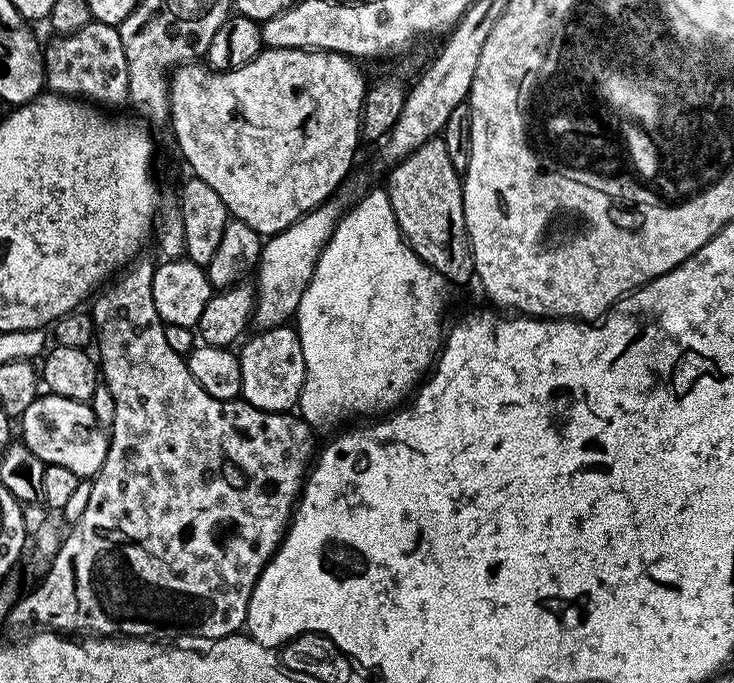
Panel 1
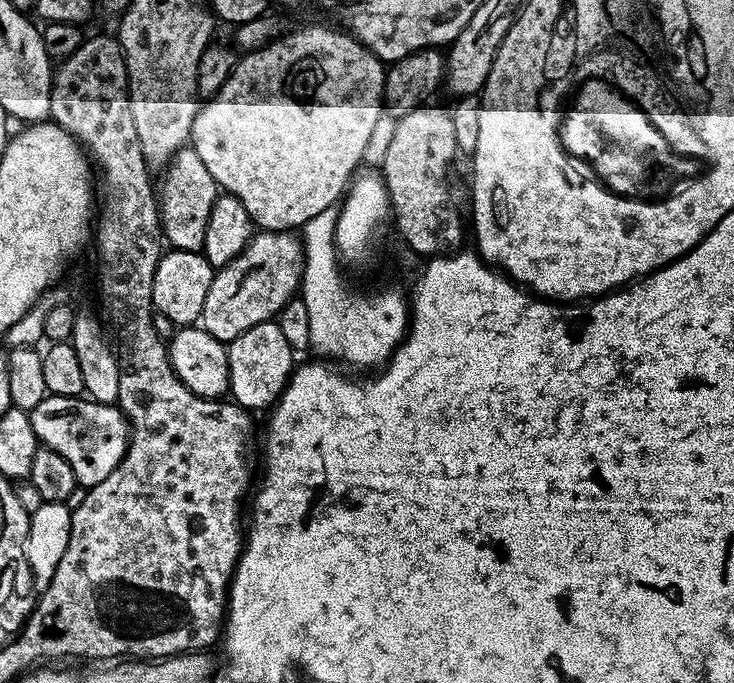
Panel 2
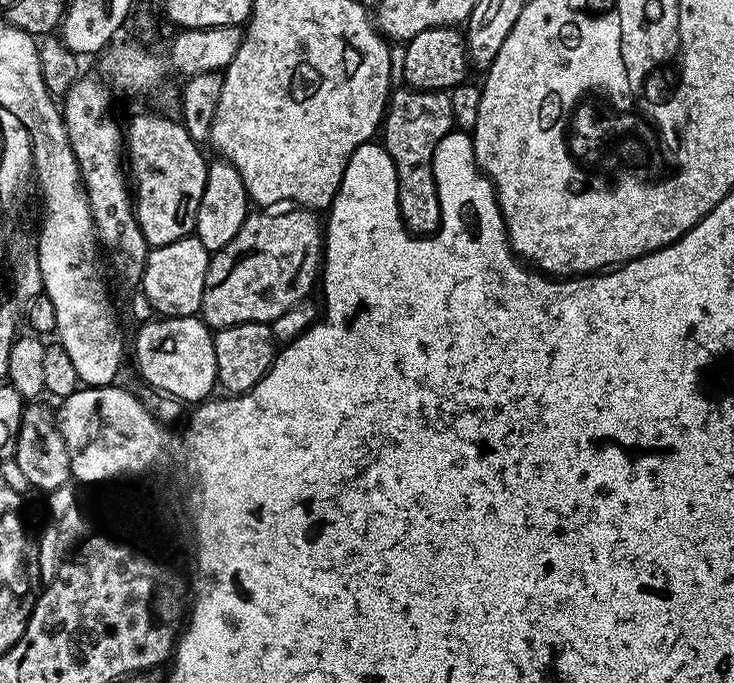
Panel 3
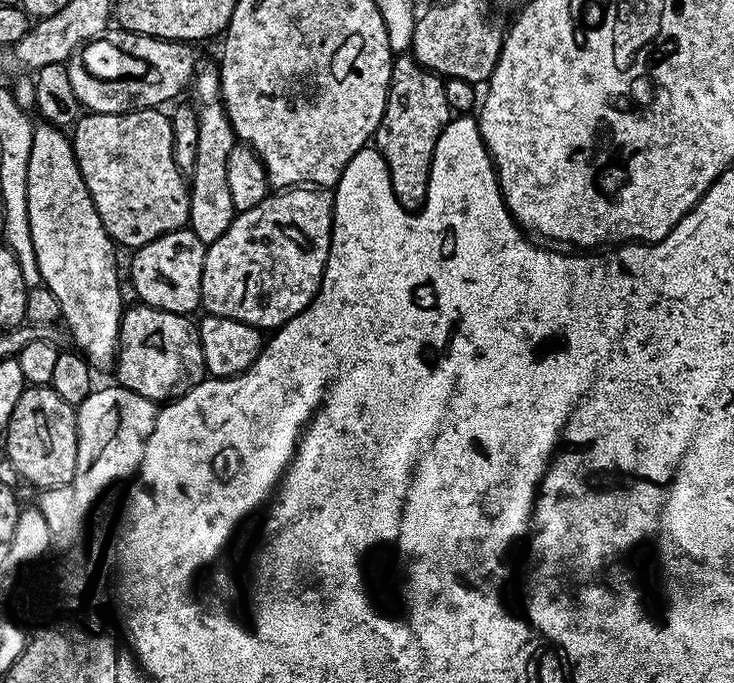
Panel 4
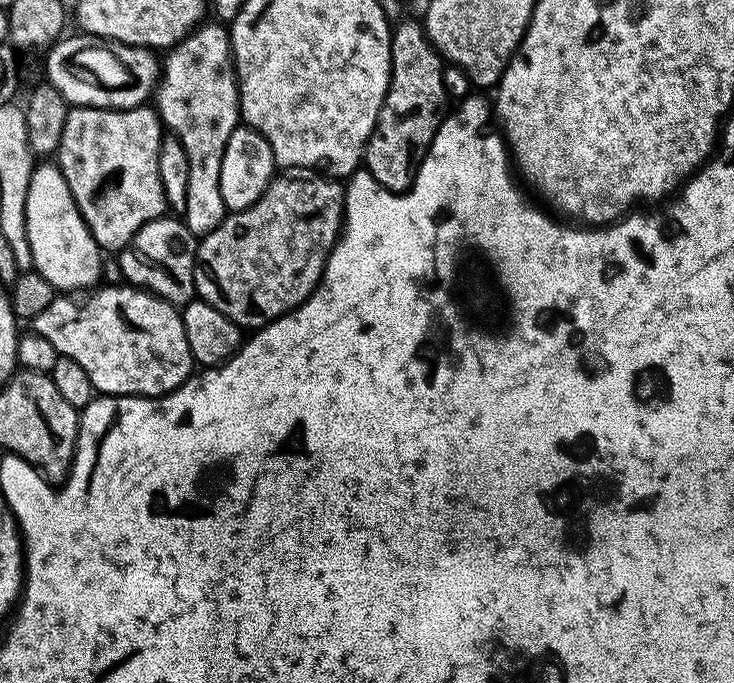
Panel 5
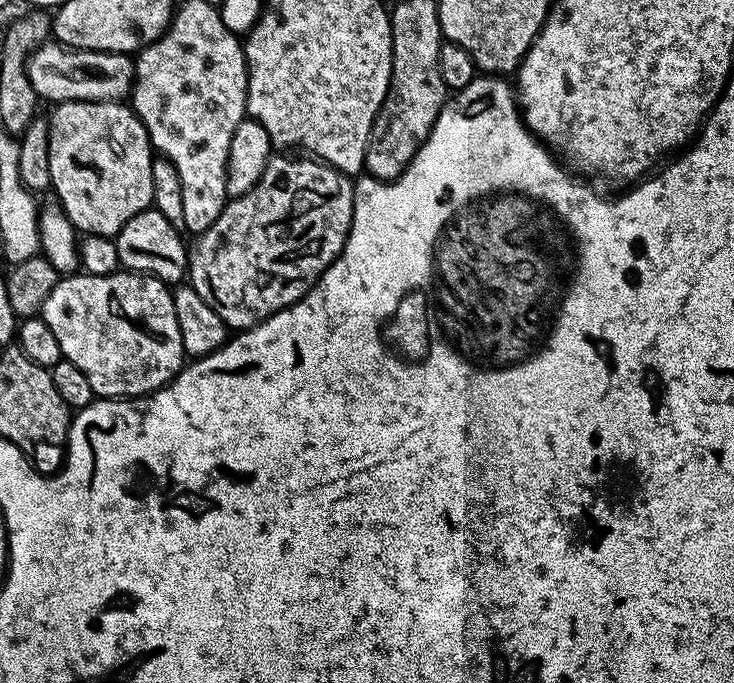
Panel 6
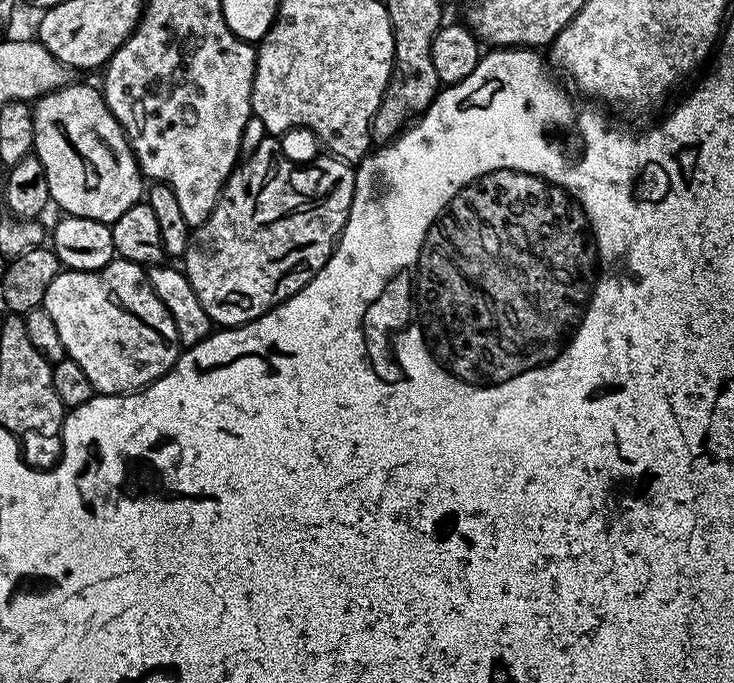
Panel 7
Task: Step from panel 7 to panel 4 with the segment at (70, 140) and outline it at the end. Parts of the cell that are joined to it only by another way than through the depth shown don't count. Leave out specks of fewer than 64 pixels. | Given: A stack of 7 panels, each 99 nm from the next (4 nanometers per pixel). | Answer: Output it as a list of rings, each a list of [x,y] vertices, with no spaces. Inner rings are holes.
[[[143,108],[137,112],[118,114],[88,112],[76,121],[70,132],[70,139],[78,170],[102,218],[102,226],[108,237],[121,249],[141,248],[146,246],[146,242],[154,242],[154,238],[170,234],[188,224],[190,184],[185,173],[178,170],[178,162],[174,162],[174,134],[167,111],[164,112],[160,108]]]

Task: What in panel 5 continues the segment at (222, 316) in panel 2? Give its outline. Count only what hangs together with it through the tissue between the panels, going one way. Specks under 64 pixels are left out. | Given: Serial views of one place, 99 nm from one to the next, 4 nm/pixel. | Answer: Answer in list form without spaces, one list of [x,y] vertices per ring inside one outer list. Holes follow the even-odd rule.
[[[276,178],[269,185],[265,193],[248,209],[228,212],[223,222],[212,232],[207,232],[196,246],[196,265],[194,266],[194,282],[196,283],[196,296],[206,301],[214,310],[226,314],[234,323],[244,330],[255,330],[264,327],[265,324],[276,320],[279,316],[285,316],[293,308],[297,308],[302,301],[311,296],[320,278],[324,274],[324,264],[328,255],[332,253],[337,239],[342,231],[344,223],[344,189],[345,185],[336,178],[316,178],[320,180],[281,180]]]

